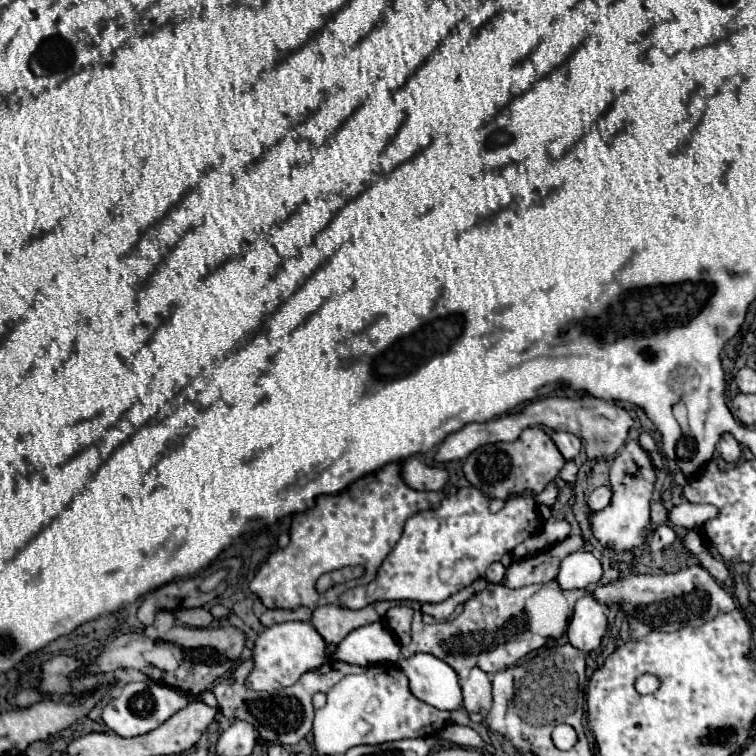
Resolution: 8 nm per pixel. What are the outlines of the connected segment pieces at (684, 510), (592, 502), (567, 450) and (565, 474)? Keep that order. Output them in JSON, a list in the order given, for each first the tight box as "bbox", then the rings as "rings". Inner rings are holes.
[{"bbox":[669,502,719,528],"rings":[[[683,502],[681,506],[675,506],[669,512],[669,520],[677,526],[683,528],[699,528],[701,524],[713,520],[719,514],[719,510],[715,506],[709,504],[691,504],[691,502]]]},{"bbox":[587,486,611,512],"rings":[[[603,486],[603,488],[595,488],[593,494],[589,494],[589,500],[587,500],[587,506],[591,512],[599,512],[603,510],[611,500],[611,488],[609,486]]]},{"bbox":[551,432,581,460],"rings":[[[553,432],[551,438],[557,444],[559,452],[565,456],[565,460],[573,460],[581,450],[581,440],[569,432]]]},{"bbox":[561,462,579,484],"rings":[[[567,462],[563,468],[561,468],[561,480],[567,482],[567,484],[575,484],[577,482],[577,472],[579,472],[579,466],[575,462]]]}]

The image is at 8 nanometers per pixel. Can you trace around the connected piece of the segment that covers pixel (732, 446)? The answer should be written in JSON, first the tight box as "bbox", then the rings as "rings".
{"bbox":[719,432,741,462],"rings":[[[725,432],[725,434],[721,436],[719,452],[721,452],[721,456],[725,458],[725,462],[737,462],[737,460],[739,460],[741,448],[739,448],[739,442],[733,438],[733,434]]]}

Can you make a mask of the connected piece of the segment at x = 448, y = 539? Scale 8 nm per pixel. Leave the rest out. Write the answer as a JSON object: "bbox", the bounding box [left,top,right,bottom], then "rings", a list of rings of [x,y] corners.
{"bbox":[339,486,541,610],"rings":[[[469,486],[447,496],[437,510],[415,514],[407,520],[401,540],[381,564],[377,578],[367,586],[343,592],[339,598],[341,606],[359,610],[379,600],[417,600],[435,604],[447,600],[477,578],[483,578],[489,564],[499,562],[501,556],[509,554],[541,526],[535,494],[509,500],[497,514],[489,512],[489,502],[491,498]]]}

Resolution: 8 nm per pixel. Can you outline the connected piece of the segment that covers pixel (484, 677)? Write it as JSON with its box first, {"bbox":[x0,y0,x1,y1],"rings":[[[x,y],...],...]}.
{"bbox":[463,668,491,714],"rings":[[[473,668],[469,678],[463,680],[463,708],[467,712],[487,714],[491,710],[491,678],[481,668]]]}

